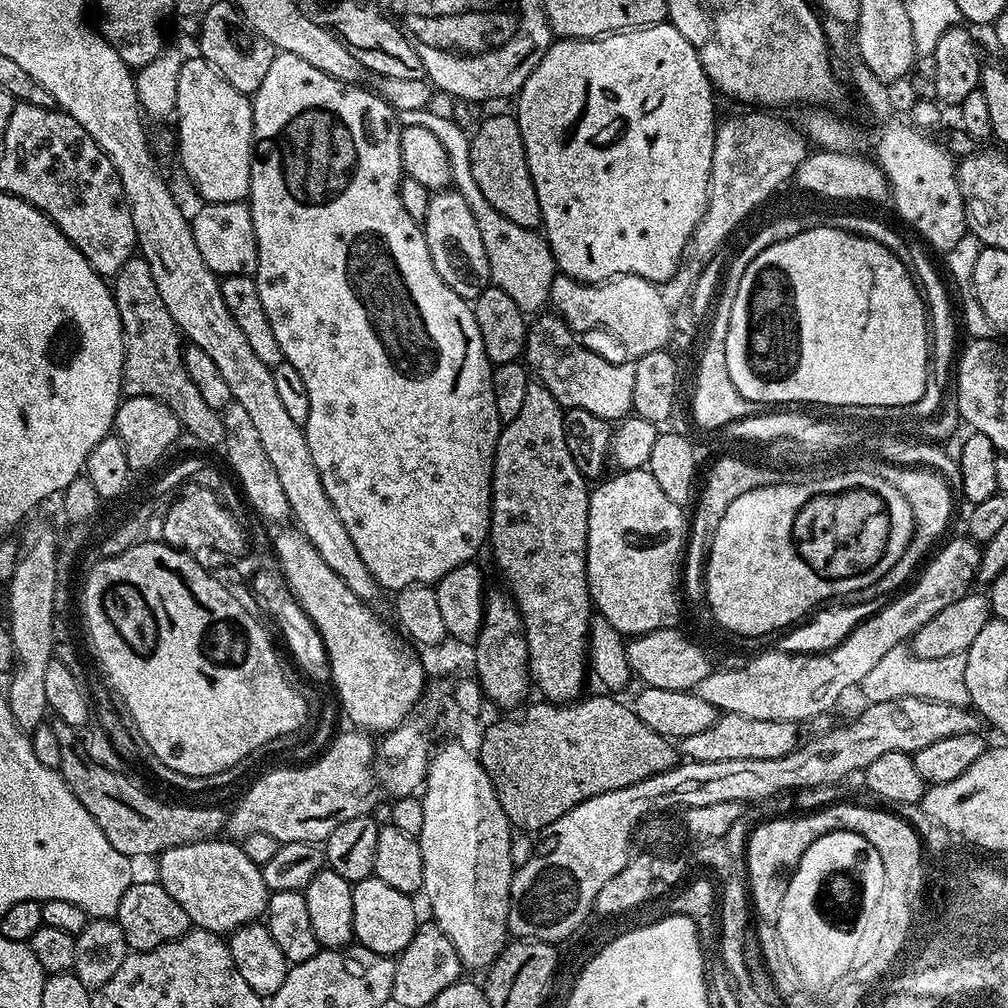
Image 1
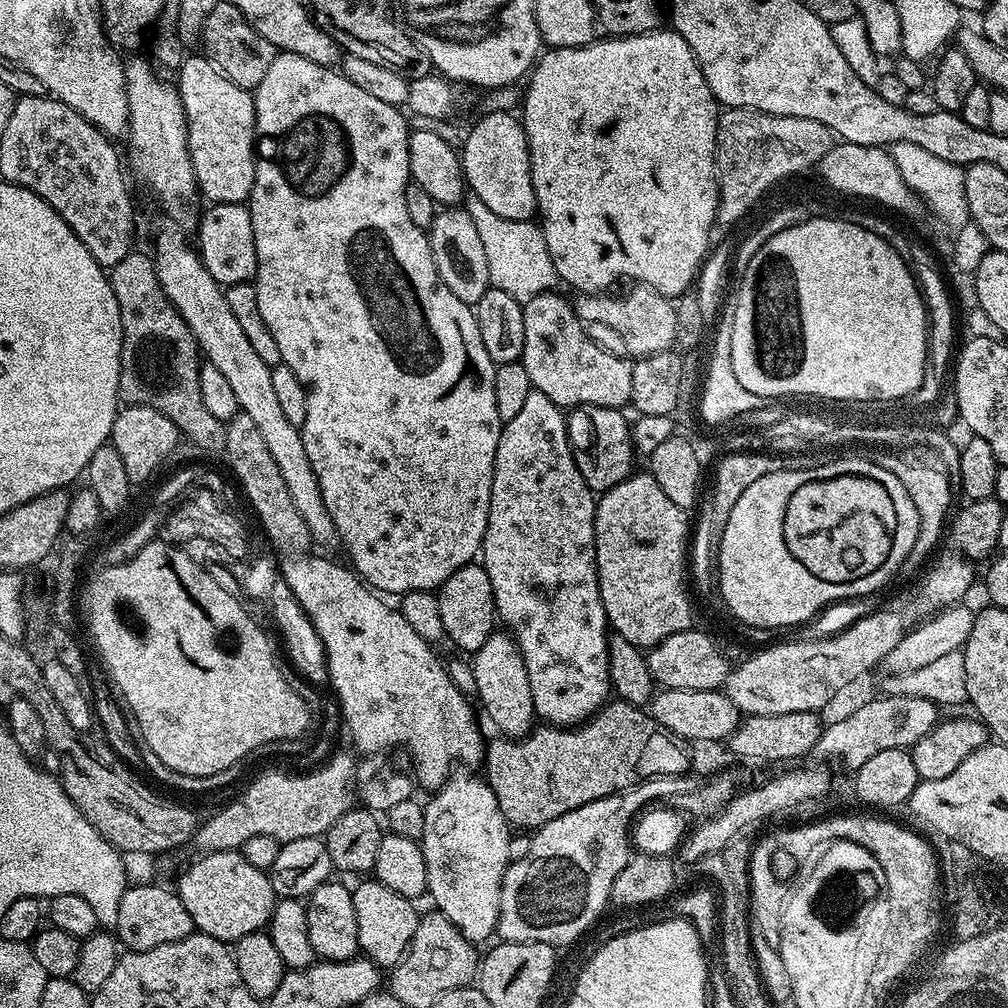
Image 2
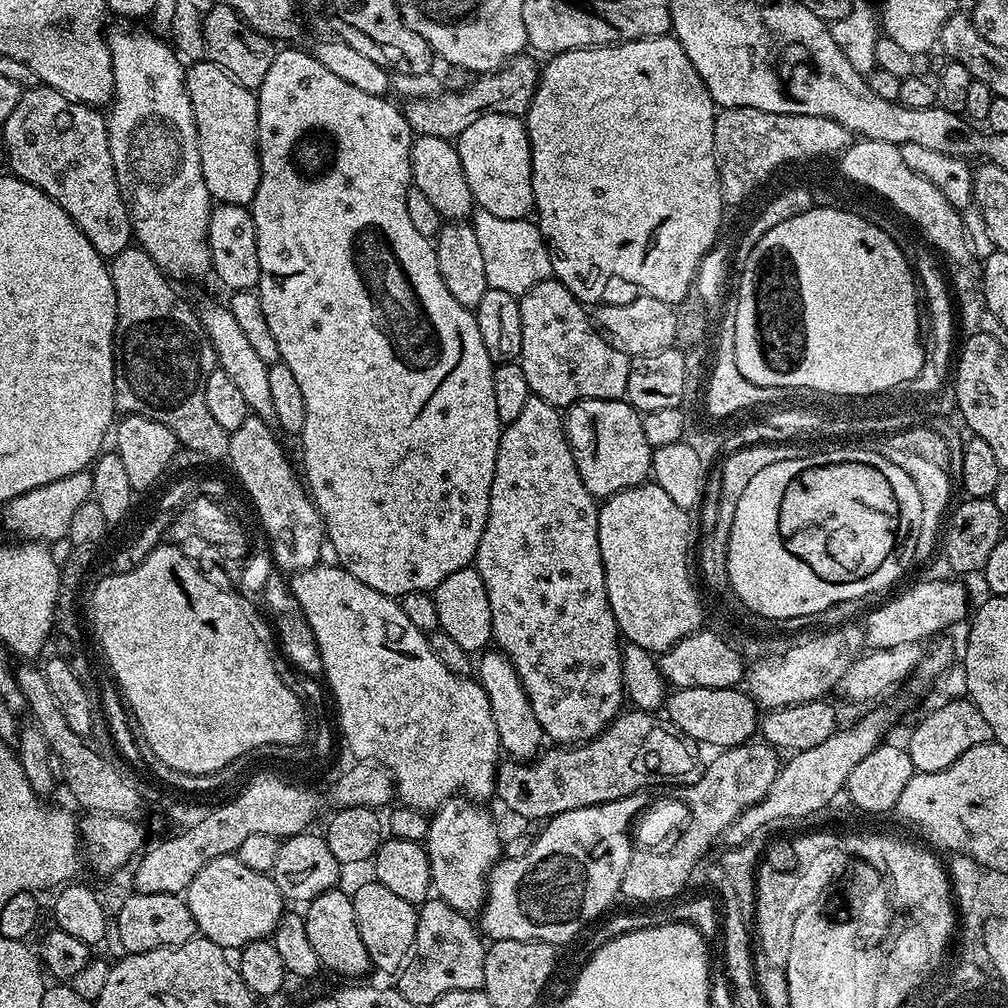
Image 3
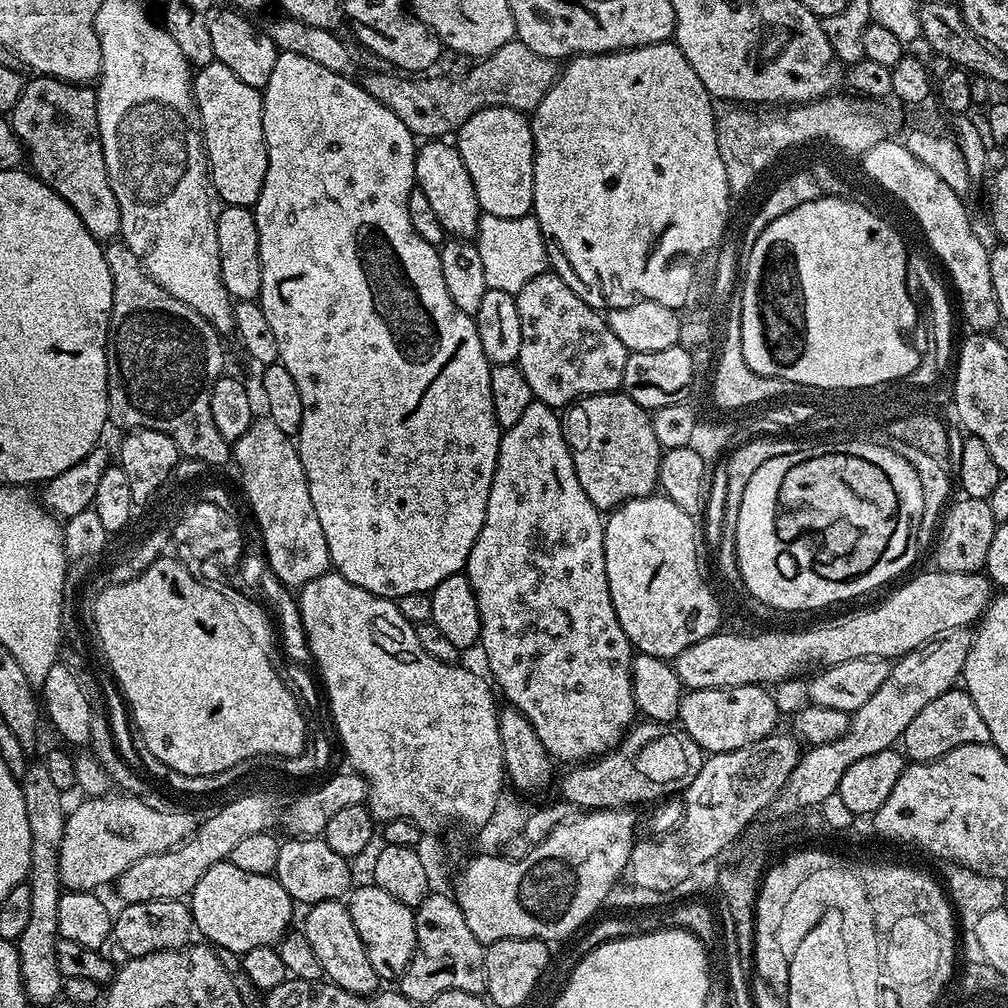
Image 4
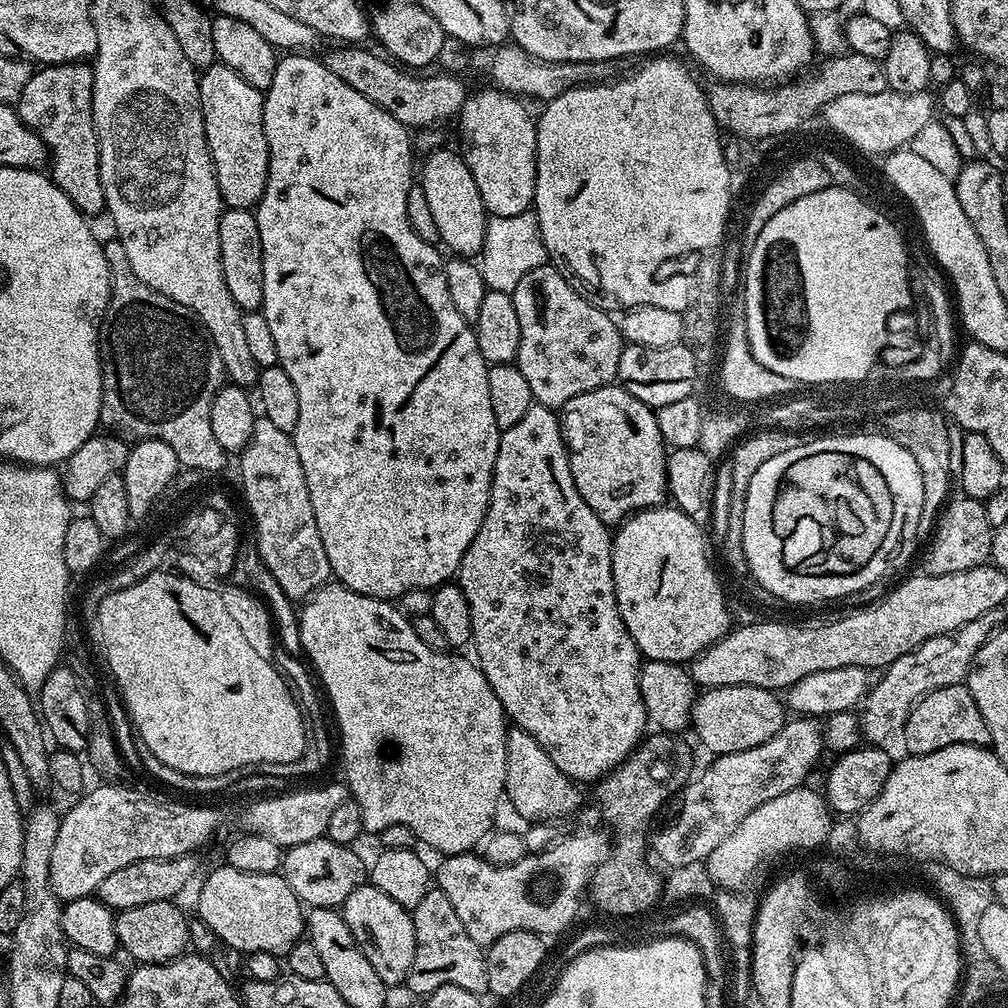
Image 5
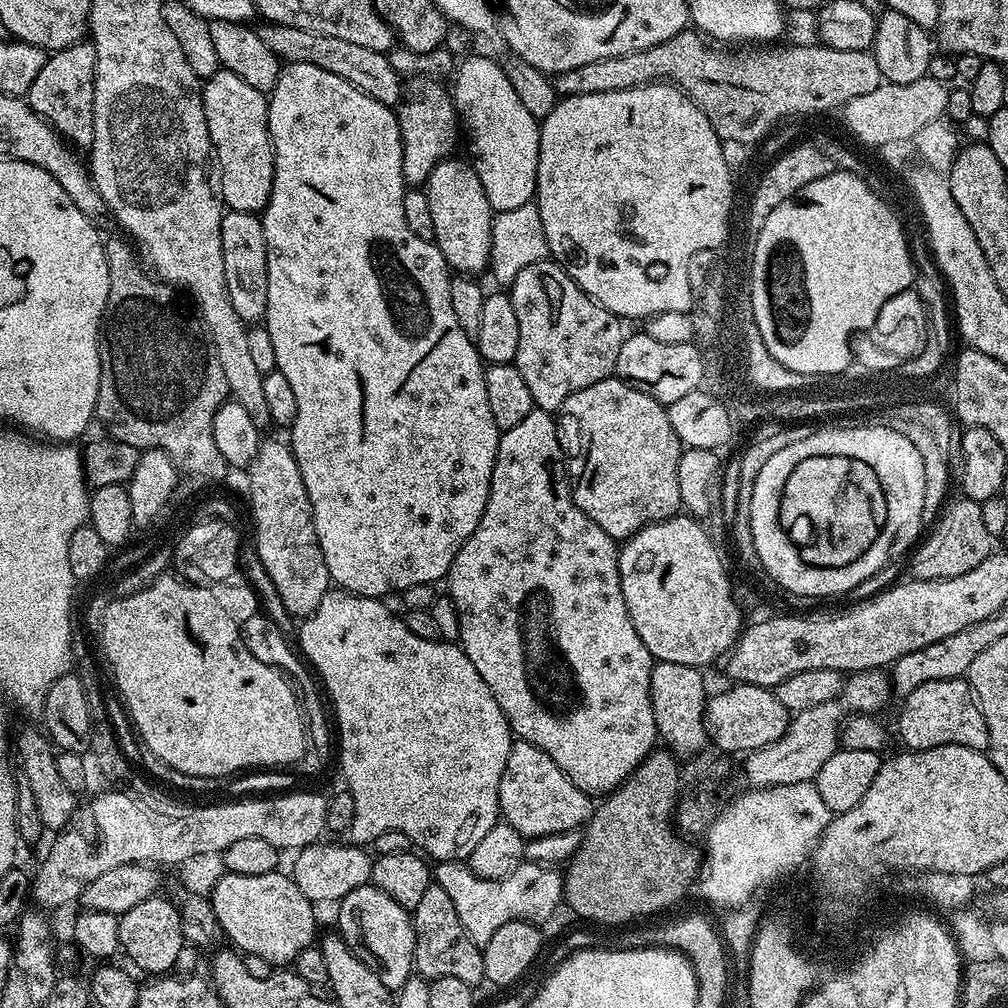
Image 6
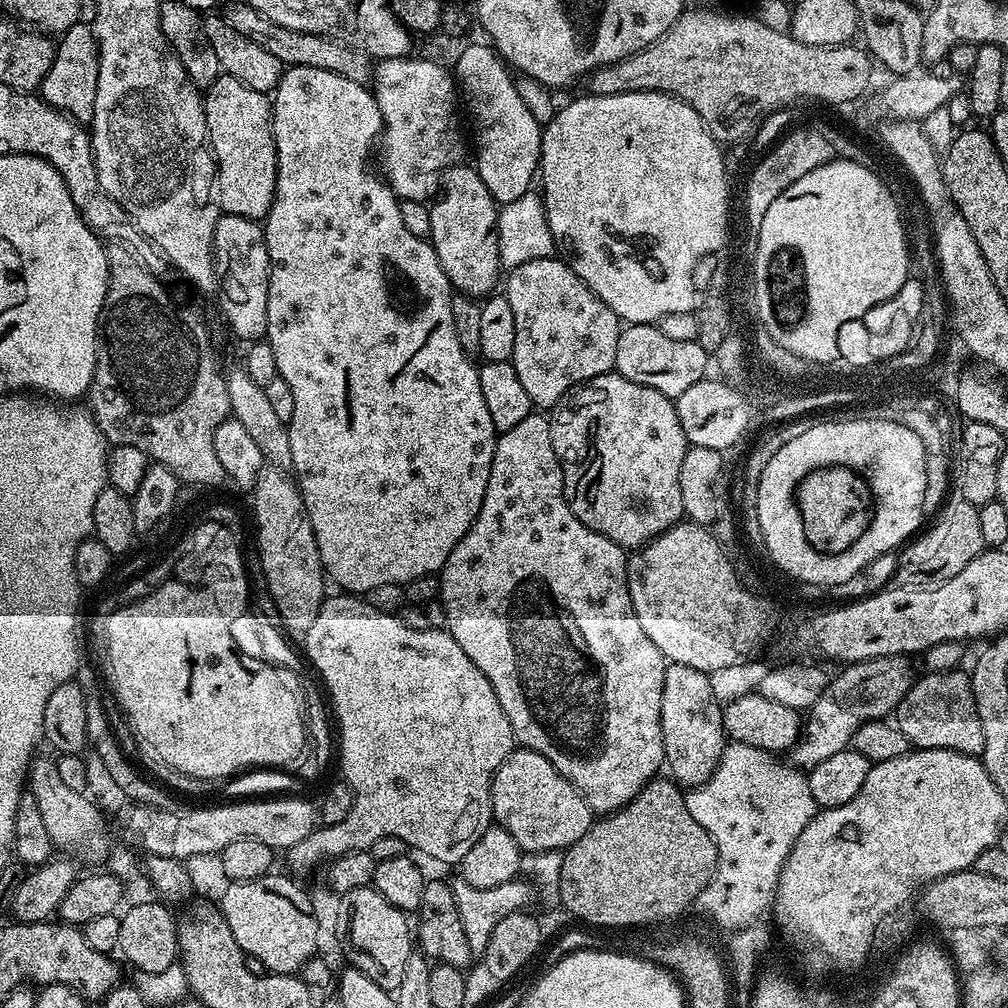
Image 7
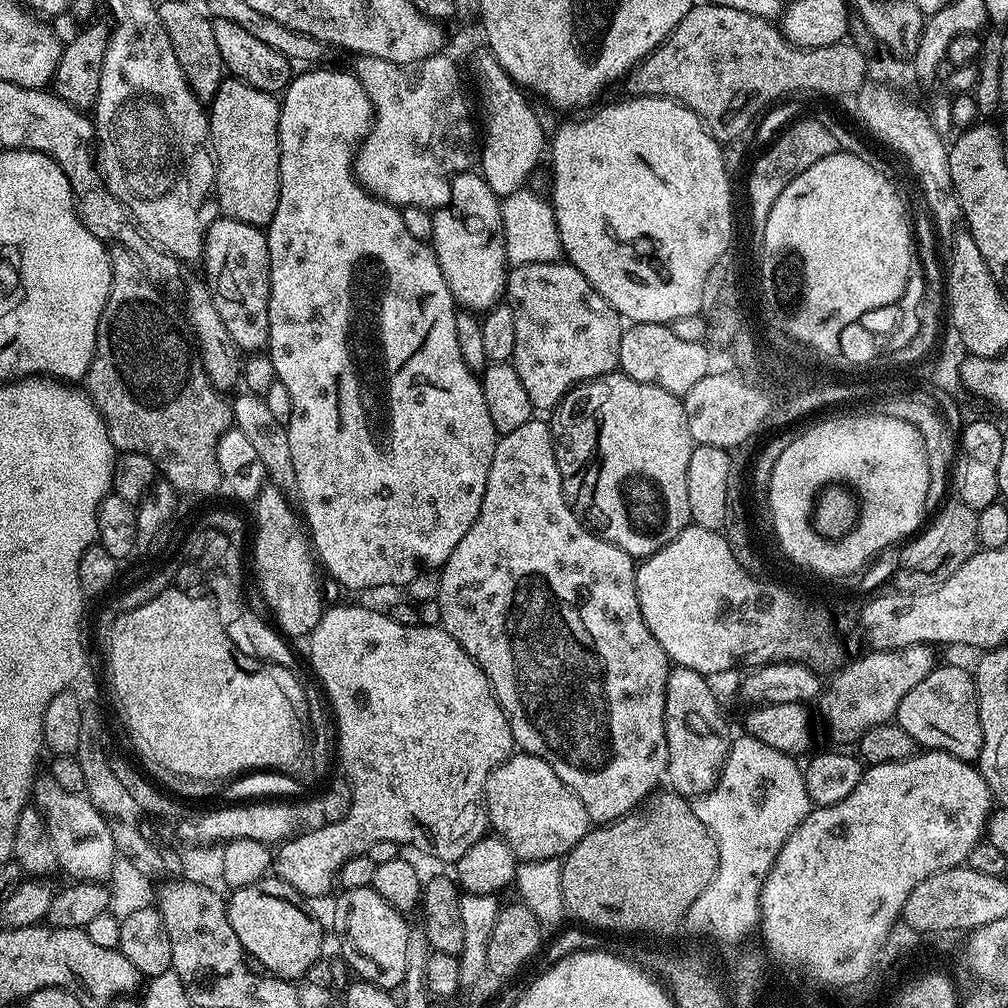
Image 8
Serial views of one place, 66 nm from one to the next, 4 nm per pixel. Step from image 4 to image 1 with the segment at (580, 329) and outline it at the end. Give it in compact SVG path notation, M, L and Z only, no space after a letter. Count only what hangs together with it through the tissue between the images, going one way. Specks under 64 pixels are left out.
M555 314L544 315L537 315L531 321L528 340L524 343L523 359L529 373L554 394L561 408L586 410L609 422L623 420L632 412L635 363L615 364L591 352L586 345L580 344L581 337L563 318Z

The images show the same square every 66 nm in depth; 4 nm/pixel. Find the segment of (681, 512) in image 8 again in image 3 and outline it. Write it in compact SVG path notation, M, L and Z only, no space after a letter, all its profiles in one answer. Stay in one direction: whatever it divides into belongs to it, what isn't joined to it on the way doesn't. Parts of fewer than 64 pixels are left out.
M627 399L579 400L567 409L566 431L578 474L590 495L607 498L649 479L653 448L642 430L641 413Z

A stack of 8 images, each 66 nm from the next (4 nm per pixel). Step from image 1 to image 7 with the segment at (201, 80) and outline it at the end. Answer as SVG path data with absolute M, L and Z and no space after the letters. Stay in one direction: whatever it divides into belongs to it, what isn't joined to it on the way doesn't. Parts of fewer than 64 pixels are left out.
M220 75L203 93L204 113L208 127L208 143L216 161L214 192L221 213L263 222L268 218L276 197L276 139L272 133L272 106L269 97L258 90L250 90L238 78Z

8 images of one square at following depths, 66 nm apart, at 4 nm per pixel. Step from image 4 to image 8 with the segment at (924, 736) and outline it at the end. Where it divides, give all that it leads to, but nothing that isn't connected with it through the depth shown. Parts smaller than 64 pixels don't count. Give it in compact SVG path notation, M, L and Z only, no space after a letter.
M943 664L933 668L932 673L922 678L922 682L918 682L918 686L914 686L914 690L906 694L906 698L902 698L894 717L895 723L900 724L902 730L906 730L906 734L910 734L910 738L914 738L917 745L925 749L949 752L951 756L957 756L965 762L979 761L984 745L984 731L980 725L980 702L976 699L973 673L956 664Z

